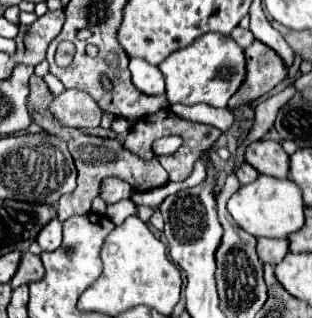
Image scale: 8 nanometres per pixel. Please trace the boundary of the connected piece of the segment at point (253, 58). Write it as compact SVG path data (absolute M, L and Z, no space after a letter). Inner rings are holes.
M258 39L244 49L244 55L246 81L242 81L238 93L234 93L234 97L228 101L228 107L232 109L266 95L288 75L286 65L282 65L282 57L278 57L278 53L274 53L268 45L262 45Z

